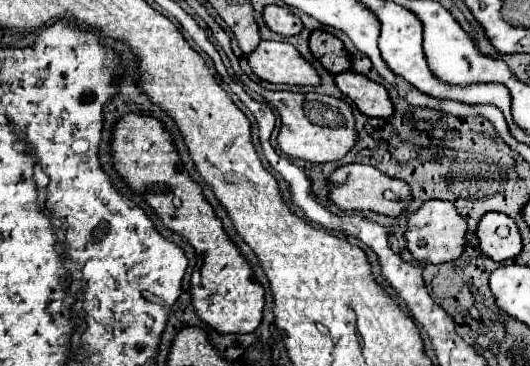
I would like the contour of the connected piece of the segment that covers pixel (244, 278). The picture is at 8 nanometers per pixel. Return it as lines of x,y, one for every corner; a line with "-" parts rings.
125,114
115,124
111,152
115,170
141,198
147,200
163,224
169,230
179,232
195,250
205,250
203,264
195,268
191,278
191,296
199,318
221,334
255,330
263,318
265,290
253,280
251,264
223,230
223,224
215,216
213,206
205,200
201,186
183,168
173,136
165,126
151,116

